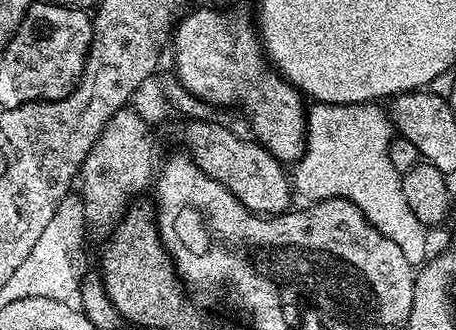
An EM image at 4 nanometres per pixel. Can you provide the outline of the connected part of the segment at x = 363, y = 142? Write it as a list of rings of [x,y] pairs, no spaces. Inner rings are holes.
[[[314,102],[306,111],[306,132],[304,135],[304,149],[292,170],[292,178],[296,183],[296,190],[310,202],[322,202],[326,198],[347,198],[378,231],[392,244],[397,244],[400,252],[416,268],[427,261],[426,234],[428,227],[416,220],[416,212],[408,208],[408,200],[404,200],[402,175],[392,168],[390,155],[390,141],[396,137],[394,123],[390,121],[389,113],[381,110],[381,105],[372,102],[357,102],[356,104],[328,104]]]

